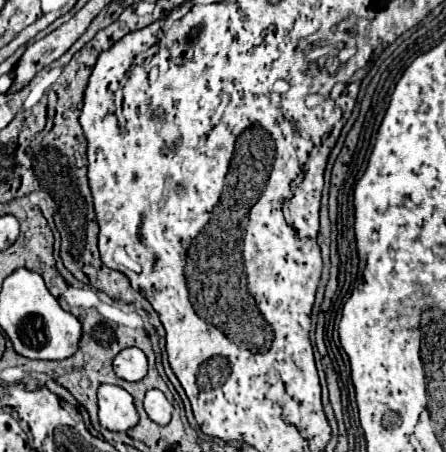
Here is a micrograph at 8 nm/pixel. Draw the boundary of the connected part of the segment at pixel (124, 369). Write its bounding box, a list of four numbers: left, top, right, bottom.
[113,348,147,382]

